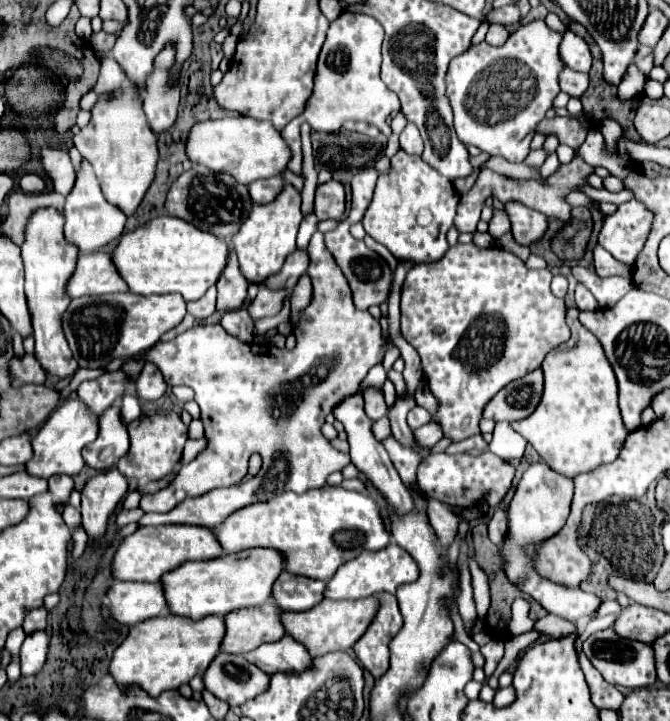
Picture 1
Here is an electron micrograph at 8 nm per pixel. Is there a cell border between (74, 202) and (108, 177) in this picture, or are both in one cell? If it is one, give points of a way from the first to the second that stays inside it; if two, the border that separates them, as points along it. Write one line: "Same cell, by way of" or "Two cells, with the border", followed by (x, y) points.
Two cells, with the border (83, 159), (89, 161), (92, 165), (105, 197), (113, 205), (120, 207), (128, 217)

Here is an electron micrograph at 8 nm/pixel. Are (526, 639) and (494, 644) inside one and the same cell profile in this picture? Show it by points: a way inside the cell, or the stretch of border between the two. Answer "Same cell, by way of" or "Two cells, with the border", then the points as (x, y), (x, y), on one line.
Two cells, with the border (489, 678), (493, 675), (500, 661), (503, 659), (504, 640)

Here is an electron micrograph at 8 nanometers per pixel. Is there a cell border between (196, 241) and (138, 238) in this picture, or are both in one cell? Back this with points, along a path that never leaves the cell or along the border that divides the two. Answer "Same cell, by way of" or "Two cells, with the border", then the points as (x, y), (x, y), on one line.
Same cell, by way of (166, 240)

